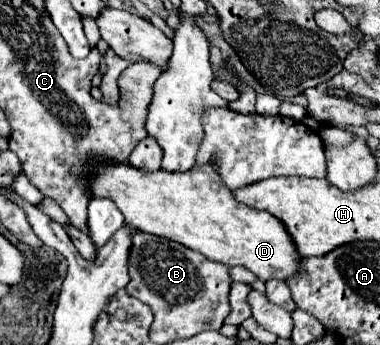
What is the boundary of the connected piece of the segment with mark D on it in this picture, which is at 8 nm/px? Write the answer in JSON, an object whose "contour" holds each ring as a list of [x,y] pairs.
{"contour":[[[105,163],[95,169],[95,177],[89,181],[89,191],[93,197],[115,201],[125,221],[143,233],[179,241],[227,267],[243,265],[263,281],[287,281],[301,271],[301,255],[297,253],[285,225],[267,211],[239,203],[233,193],[225,189],[221,177],[211,165],[191,167],[183,173],[143,173],[125,163]]]}

